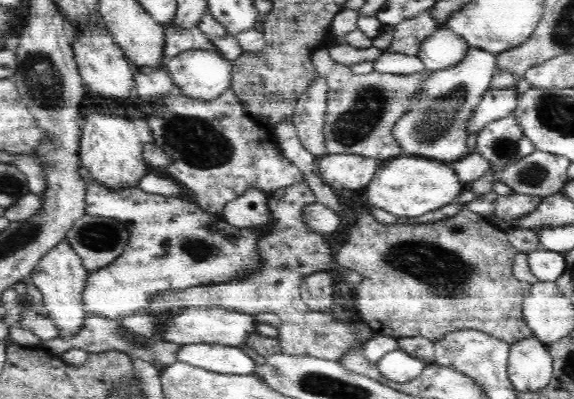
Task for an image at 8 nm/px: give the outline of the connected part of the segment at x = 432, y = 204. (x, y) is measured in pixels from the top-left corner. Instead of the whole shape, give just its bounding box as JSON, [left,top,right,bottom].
[363,154,462,217]

